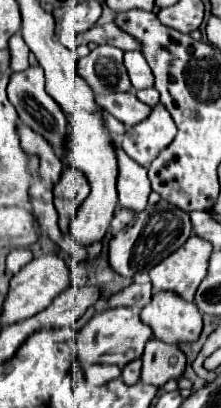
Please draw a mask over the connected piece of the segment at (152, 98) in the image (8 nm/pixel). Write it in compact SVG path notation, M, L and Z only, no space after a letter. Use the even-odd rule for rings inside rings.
M146 88L146 90L138 90L138 92L136 92L136 98L154 108L154 106L158 104L158 100L160 100L160 94L154 92L154 88Z

